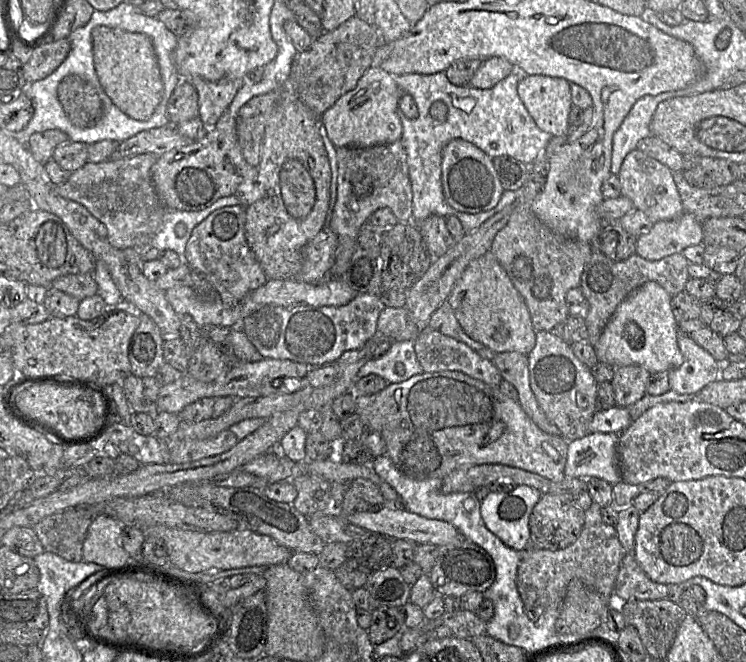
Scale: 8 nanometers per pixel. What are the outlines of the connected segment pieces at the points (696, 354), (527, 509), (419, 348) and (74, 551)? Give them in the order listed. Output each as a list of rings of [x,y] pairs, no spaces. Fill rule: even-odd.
[[[678,334],[682,365],[669,371],[670,390],[679,394],[696,395],[709,383],[720,378],[722,365],[688,336]]]
[[[517,485],[511,492],[490,493],[481,502],[481,516],[486,527],[514,550],[529,547],[529,517],[542,492],[527,485]]]
[[[423,327],[414,340],[417,360],[423,372],[459,371],[490,386],[498,387],[503,380],[500,371],[490,360],[479,356],[463,342],[429,327]]]
[[[72,507],[45,517],[33,530],[46,552],[78,563],[83,561],[83,544],[91,523],[87,509]]]

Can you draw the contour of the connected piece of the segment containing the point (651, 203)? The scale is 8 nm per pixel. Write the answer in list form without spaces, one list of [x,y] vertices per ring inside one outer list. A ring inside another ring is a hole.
[[[638,148],[626,155],[618,176],[622,186],[622,195],[629,198],[635,209],[644,212],[653,223],[672,220],[684,213],[673,172]]]

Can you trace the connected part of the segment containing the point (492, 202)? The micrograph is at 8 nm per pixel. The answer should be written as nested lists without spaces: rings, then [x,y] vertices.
[[[451,140],[442,151],[441,182],[446,202],[455,210],[478,214],[494,208],[504,190],[492,159],[477,146],[462,140]]]

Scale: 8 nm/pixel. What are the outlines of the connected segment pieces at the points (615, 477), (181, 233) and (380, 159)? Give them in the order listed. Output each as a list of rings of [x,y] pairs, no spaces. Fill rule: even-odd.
[[[594,432],[568,441],[564,469],[566,478],[597,477],[612,486],[622,481],[617,465],[618,436],[615,433]]]
[[[230,196],[221,198],[204,210],[197,212],[167,210],[162,226],[152,237],[150,244],[160,252],[173,250],[183,256],[187,241],[198,224],[211,213],[238,204],[239,200],[235,196]]]
[[[400,141],[368,148],[341,147],[336,149],[336,156],[338,166],[337,199],[328,227],[336,235],[338,244],[334,263],[330,270],[331,279],[341,279],[347,270],[356,249],[359,230],[376,210],[389,208],[397,218],[398,223],[411,222],[412,219],[412,189],[408,175],[407,157]]]

